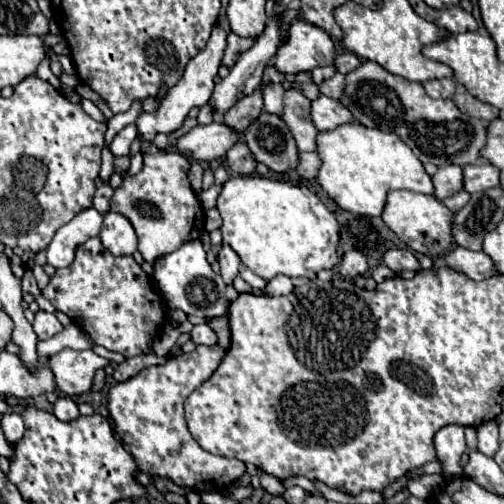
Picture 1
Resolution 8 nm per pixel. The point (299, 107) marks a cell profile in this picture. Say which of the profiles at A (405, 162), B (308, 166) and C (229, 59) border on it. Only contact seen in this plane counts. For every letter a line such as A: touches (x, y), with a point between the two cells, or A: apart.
A: touches (315, 141)
B: touches (306, 151)
C: apart

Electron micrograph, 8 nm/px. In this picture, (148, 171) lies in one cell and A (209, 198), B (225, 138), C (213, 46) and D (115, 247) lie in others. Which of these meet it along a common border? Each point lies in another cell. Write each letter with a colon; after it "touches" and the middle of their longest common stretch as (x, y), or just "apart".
A: touches (200, 202)
B: touches (181, 154)
C: touches (143, 143)
D: touches (130, 223)

